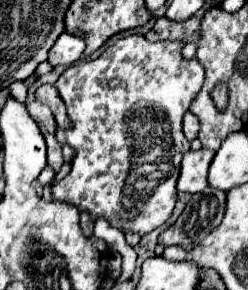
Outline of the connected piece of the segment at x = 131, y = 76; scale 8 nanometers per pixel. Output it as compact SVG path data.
M127 35L127 37L121 37L115 41L115 45L107 47L97 59L91 59L91 61L85 61L85 63L77 63L77 65L71 65L67 67L61 77L57 79L57 89L59 89L59 95L67 107L67 117L71 121L71 129L61 129L57 127L55 129L55 139L59 139L61 145L69 145L75 149L75 159L73 159L73 167L69 171L69 175L59 181L57 185L51 187L51 193L53 193L53 199L63 199L63 201L69 201L73 203L75 207L79 209L87 209L93 219L97 217L105 217L111 225L123 229L123 231L135 231L135 233L149 233L153 231L155 227L163 225L171 213L173 213L173 207L175 207L175 201L177 201L177 177L179 177L179 165L181 165L181 159L183 155L189 151L189 141L187 137L183 135L183 129L181 129L181 119L185 115L185 111L189 109L189 103L191 99L195 97L195 93L201 89L203 85L203 65L197 61L197 59L185 59L181 55L181 49L183 49L183 41L147 41L145 35Z

